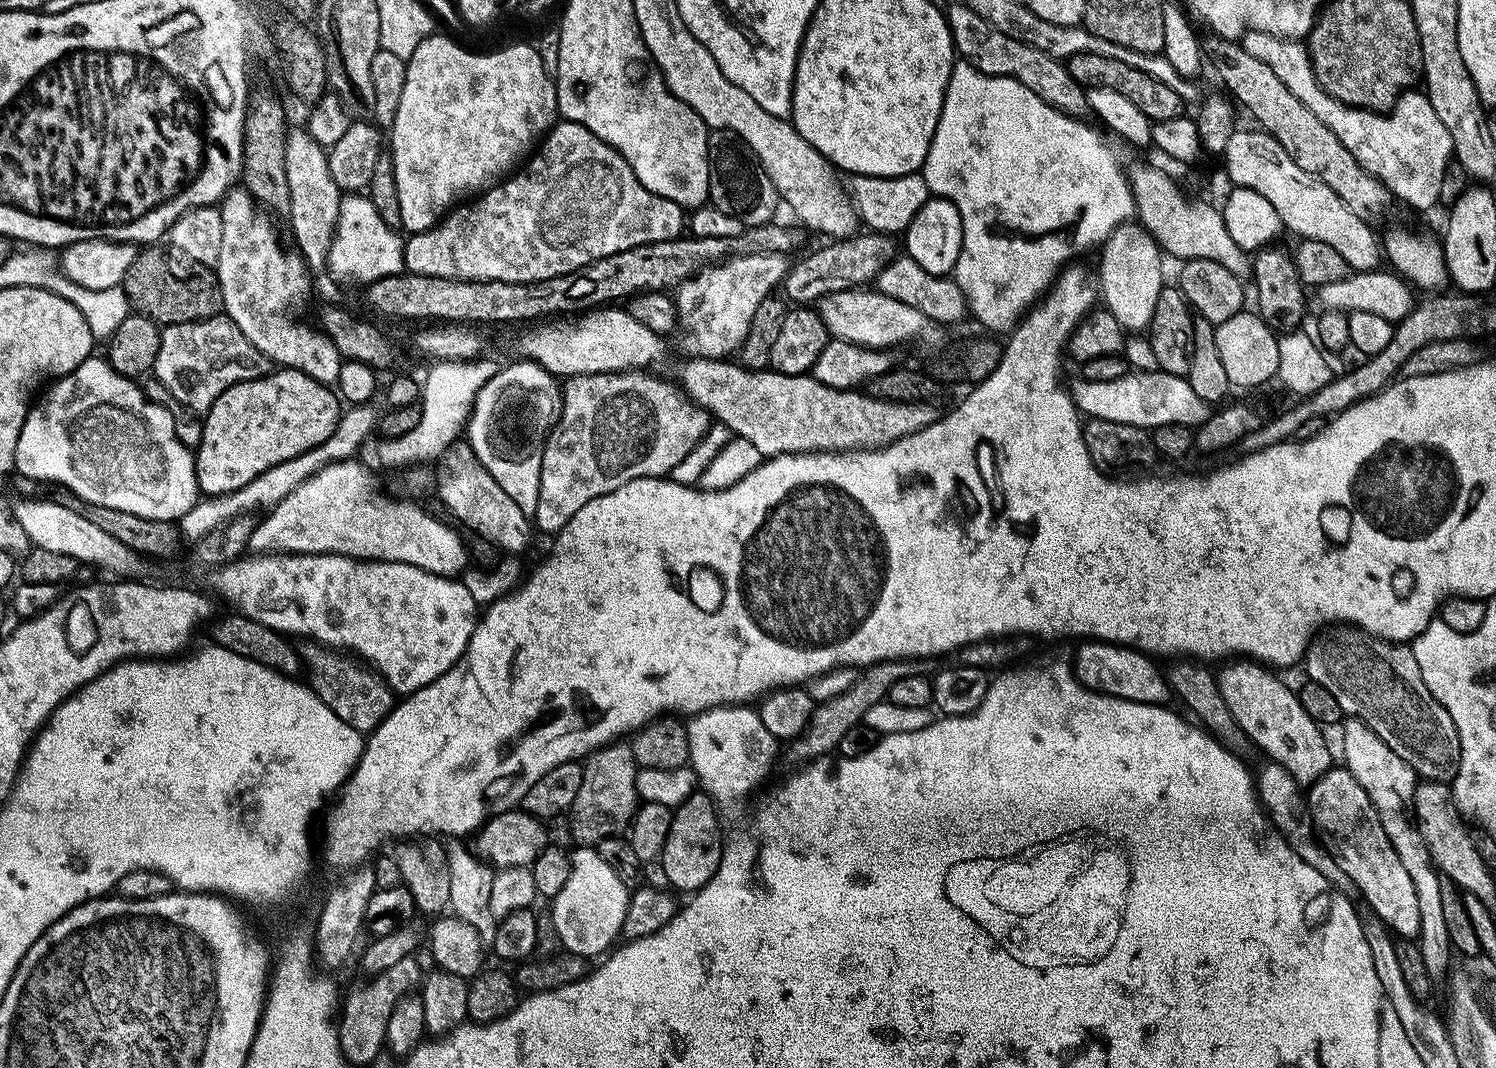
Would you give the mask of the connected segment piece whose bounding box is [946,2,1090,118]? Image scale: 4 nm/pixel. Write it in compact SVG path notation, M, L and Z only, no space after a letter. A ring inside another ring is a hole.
M956 2L952 9L947 9L946 15L948 24L952 27L957 53L982 74L994 78L1010 78L1026 86L1026 90L1038 94L1042 102L1066 116L1084 118L1089 115L1085 89L1080 87L1061 61L1050 58L1050 54L1042 54L1042 50L1034 50L1014 38L1006 38L1006 34L994 30L990 22L978 18L978 14L974 14L974 10L970 10L963 2Z

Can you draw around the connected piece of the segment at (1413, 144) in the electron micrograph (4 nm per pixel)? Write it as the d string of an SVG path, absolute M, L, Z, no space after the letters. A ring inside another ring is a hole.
M1248 32L1245 37L1242 40L1245 50L1254 54L1258 62L1266 62L1266 66L1286 82L1286 90L1290 90L1290 94L1294 94L1294 98L1298 98L1298 102L1302 102L1302 106L1306 106L1322 126L1331 130L1334 138L1354 154L1356 161L1371 176L1381 180L1399 203L1401 200L1420 212L1428 212L1439 205L1442 178L1454 153L1450 134L1423 91L1405 92L1387 114L1349 108L1320 85L1309 49L1303 43L1279 40L1261 32Z

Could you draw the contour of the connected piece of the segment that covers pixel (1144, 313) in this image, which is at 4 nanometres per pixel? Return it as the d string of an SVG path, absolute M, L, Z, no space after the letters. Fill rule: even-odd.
M1129 222L1120 227L1102 245L1100 254L1100 286L1098 282L1098 288L1100 292L1104 291L1104 298L1102 294L1103 307L1110 314L1114 314L1114 318L1118 318L1125 333L1147 333L1152 327L1158 298L1166 287L1165 257L1162 255L1160 245L1139 223Z

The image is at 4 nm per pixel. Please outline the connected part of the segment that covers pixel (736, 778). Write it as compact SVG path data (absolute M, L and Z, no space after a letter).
M752 706L715 708L691 717L686 727L692 755L690 767L696 772L703 791L721 809L730 807L739 792L762 787L780 756L781 741L766 730L759 711Z

